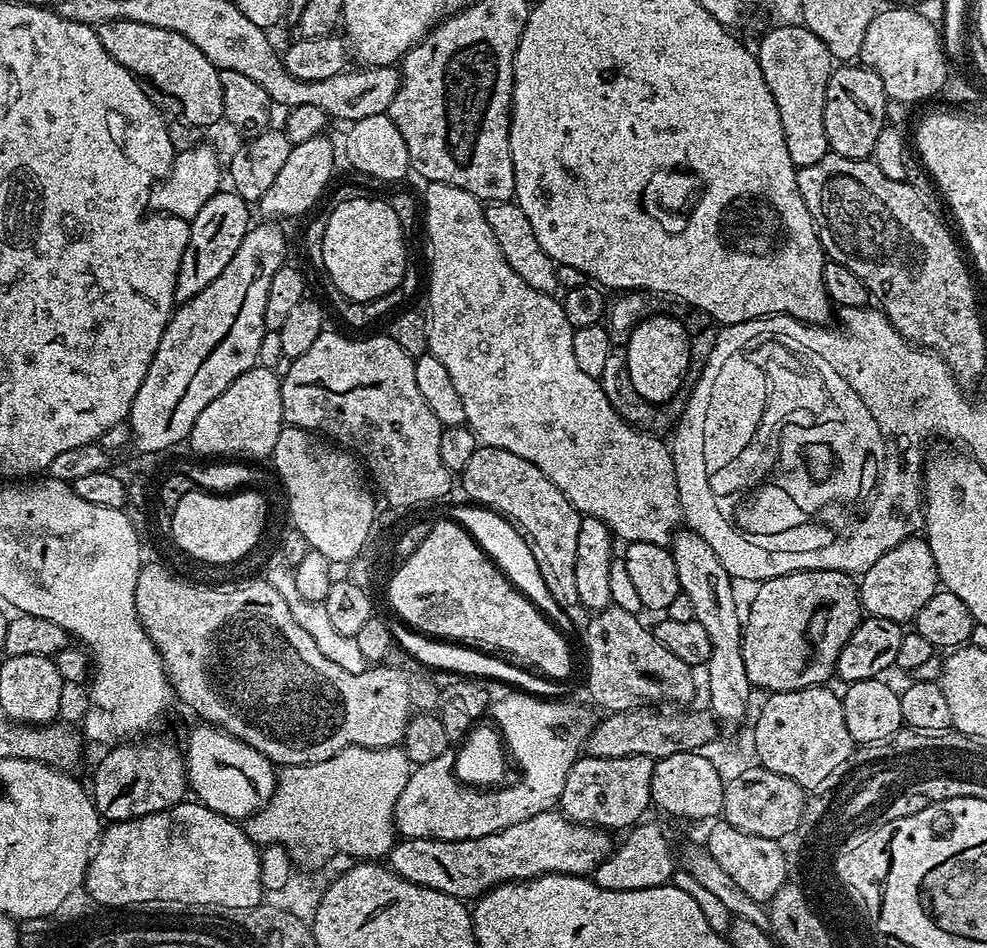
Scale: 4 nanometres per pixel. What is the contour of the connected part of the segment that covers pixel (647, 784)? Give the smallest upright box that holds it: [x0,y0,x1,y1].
[558,755,653,830]

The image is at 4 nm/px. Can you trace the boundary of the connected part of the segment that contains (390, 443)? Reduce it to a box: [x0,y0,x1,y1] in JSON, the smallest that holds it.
[280,330,454,508]

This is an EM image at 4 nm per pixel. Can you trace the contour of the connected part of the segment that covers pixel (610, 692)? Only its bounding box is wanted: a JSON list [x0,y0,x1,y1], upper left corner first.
[584,606,696,713]

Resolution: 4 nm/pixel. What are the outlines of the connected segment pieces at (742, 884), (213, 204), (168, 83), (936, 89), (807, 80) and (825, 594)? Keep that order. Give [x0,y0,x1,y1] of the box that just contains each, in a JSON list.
[[706,822,789,902],[176,190,250,305],[98,20,224,128],[859,8,949,104],[758,23,834,169],[742,570,862,693]]

